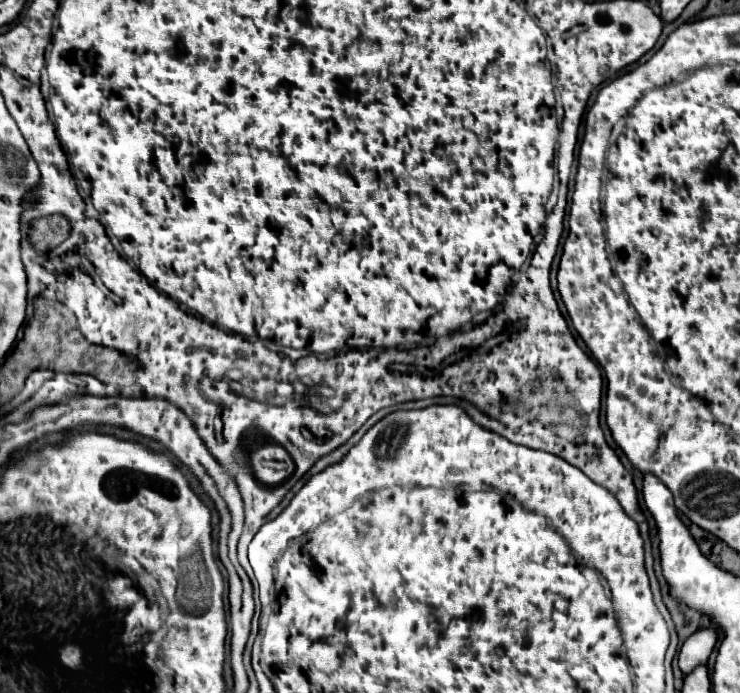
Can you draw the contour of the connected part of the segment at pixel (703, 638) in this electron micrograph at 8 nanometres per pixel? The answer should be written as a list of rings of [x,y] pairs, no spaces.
[[[700,628],[696,630],[680,648],[678,664],[684,674],[688,674],[694,666],[708,662],[708,656],[712,654],[718,640],[718,632],[714,628]]]

